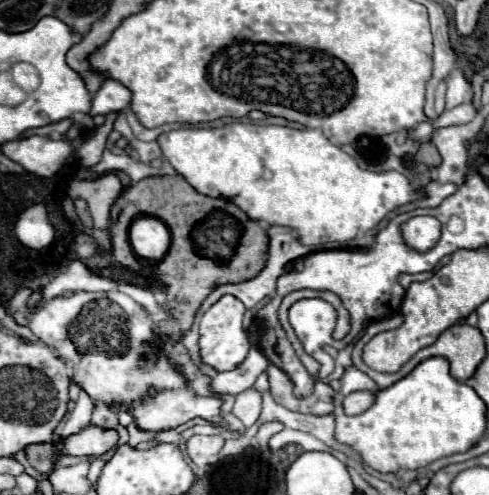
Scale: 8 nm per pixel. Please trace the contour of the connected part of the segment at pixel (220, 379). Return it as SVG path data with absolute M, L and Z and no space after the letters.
M251 348L247 358L235 366L235 370L227 370L227 372L219 372L213 378L213 390L219 394L239 394L247 388L251 388L257 380L257 376L269 366L269 360L265 358L265 354L257 348Z

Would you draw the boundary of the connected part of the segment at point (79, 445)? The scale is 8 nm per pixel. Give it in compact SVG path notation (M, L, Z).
M83 428L79 434L63 440L63 452L75 456L99 456L113 448L117 442L117 430L101 430L101 428Z

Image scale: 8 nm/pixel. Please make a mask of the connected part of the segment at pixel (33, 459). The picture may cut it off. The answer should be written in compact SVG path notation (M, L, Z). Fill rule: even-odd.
M43 442L43 444L33 444L33 446L29 446L29 448L25 450L25 454L27 454L29 462L31 462L39 472L43 472L43 474L47 476L47 474L51 472L53 464L55 464L55 454L57 454L57 450L55 450L55 446L51 446L49 442Z

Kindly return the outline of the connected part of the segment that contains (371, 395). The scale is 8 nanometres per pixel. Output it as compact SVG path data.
M357 392L357 394L349 394L343 402L345 406L345 412L349 416L355 416L355 414L361 414L365 412L373 402L375 402L375 394L377 392Z

